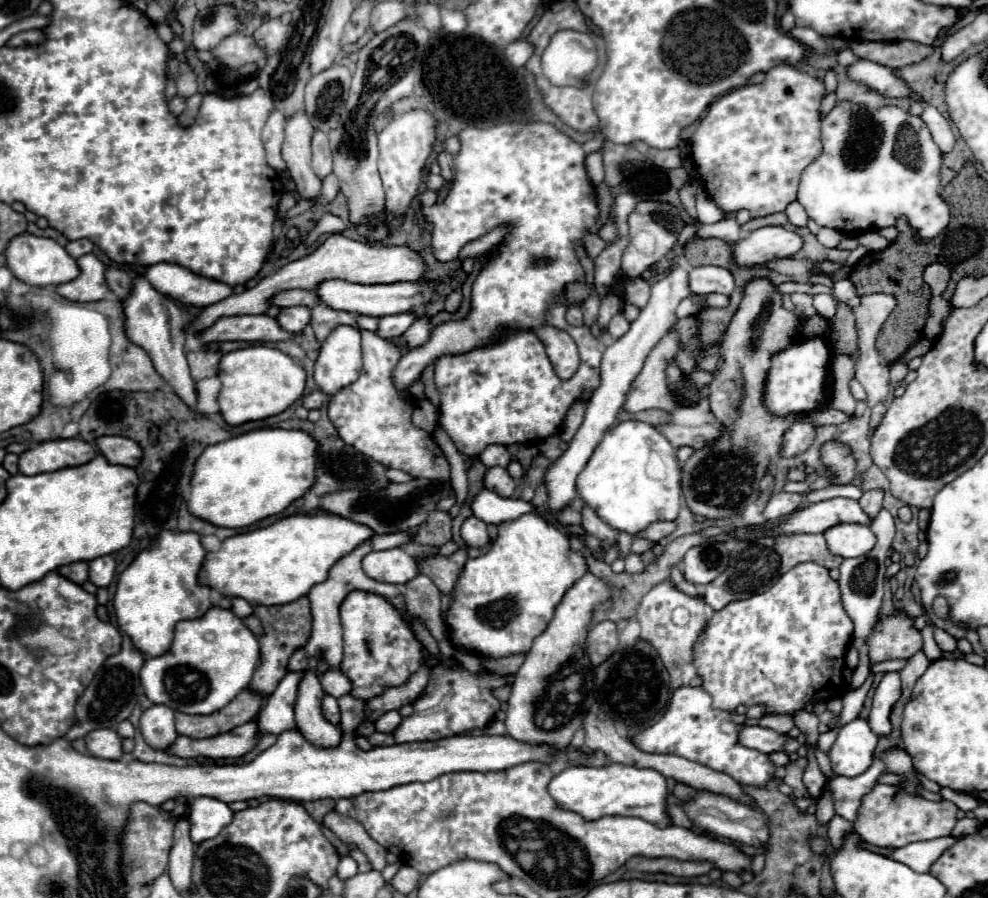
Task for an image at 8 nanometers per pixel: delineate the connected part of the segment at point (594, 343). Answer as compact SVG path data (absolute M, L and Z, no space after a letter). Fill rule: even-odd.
M556 304L546 320L548 324L566 330L580 352L580 368L570 380L560 380L556 372L552 370L552 364L546 356L544 344L538 340L536 334L532 332L514 332L508 334L502 342L498 344L488 344L482 348L476 348L466 354L456 354L456 356L442 356L436 362L434 368L434 380L438 386L440 394L440 416L438 424L448 432L456 448L466 454L466 456L478 456L488 444L538 444L546 440L548 436L556 434L560 430L560 424L568 412L568 408L574 404L578 398L590 398L594 388L598 388L598 368L602 360L602 352L606 350L606 344L602 338L594 338L590 328L586 326L570 326L566 324L566 304Z

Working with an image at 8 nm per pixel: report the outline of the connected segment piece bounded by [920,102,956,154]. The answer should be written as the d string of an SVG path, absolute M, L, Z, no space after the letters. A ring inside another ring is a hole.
M920 102L924 106L924 112L922 112L922 120L926 122L926 126L930 128L932 132L932 138L934 142L938 144L938 148L946 154L954 148L954 134L952 134L952 128L950 128L950 122L930 104L926 102Z

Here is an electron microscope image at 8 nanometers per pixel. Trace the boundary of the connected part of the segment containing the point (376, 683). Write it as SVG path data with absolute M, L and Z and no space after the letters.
M360 590L350 592L340 604L340 620L344 630L344 656L340 672L352 682L350 696L368 702L370 698L380 696L386 688L406 684L420 668L422 644L386 598Z

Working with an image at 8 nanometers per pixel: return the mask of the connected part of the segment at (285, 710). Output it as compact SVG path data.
M288 672L274 694L270 694L266 706L260 710L256 718L256 726L260 734L282 734L286 730L296 728L294 722L294 702L296 702L296 688L302 678L302 672Z

